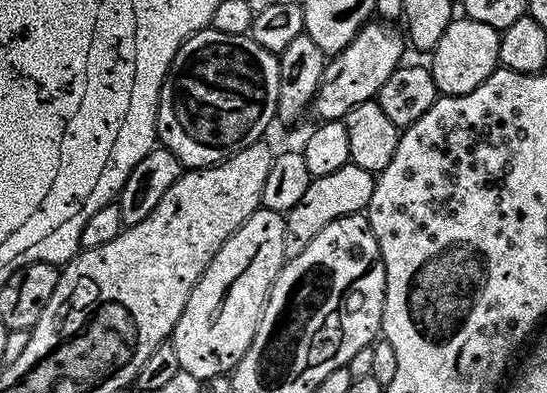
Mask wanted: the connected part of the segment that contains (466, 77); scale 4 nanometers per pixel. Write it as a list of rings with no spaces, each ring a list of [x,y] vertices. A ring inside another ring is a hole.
[[[466,17],[452,18],[450,25],[441,33],[434,51],[429,55],[433,81],[440,95],[464,95],[481,85],[500,66],[500,28],[485,25],[485,21],[473,21]]]

